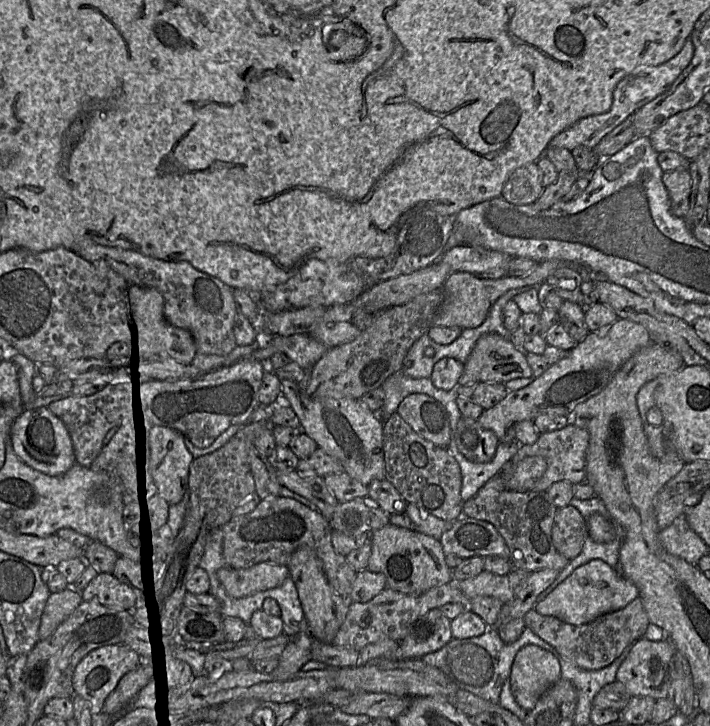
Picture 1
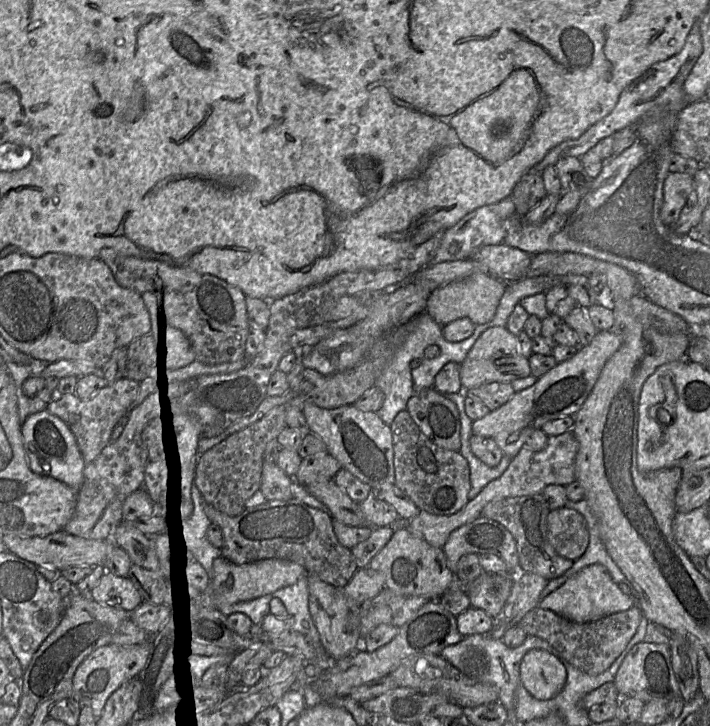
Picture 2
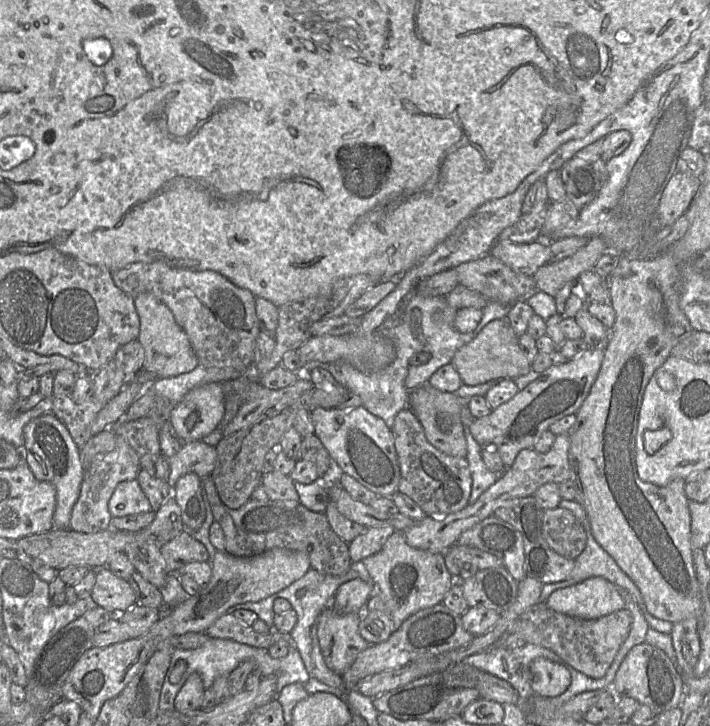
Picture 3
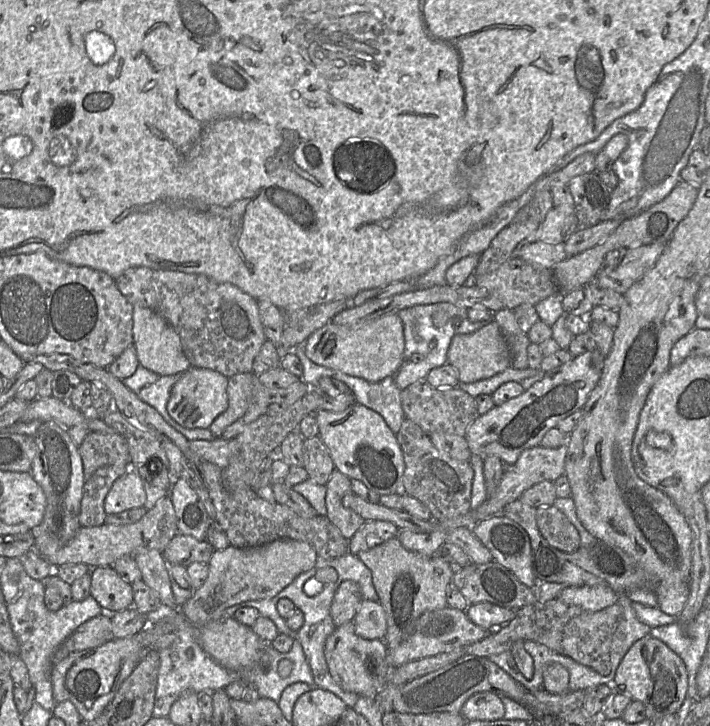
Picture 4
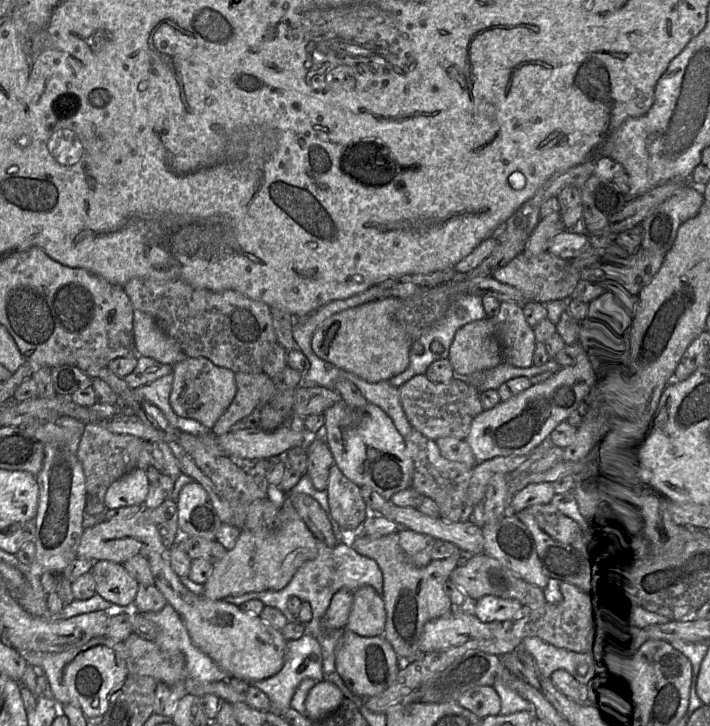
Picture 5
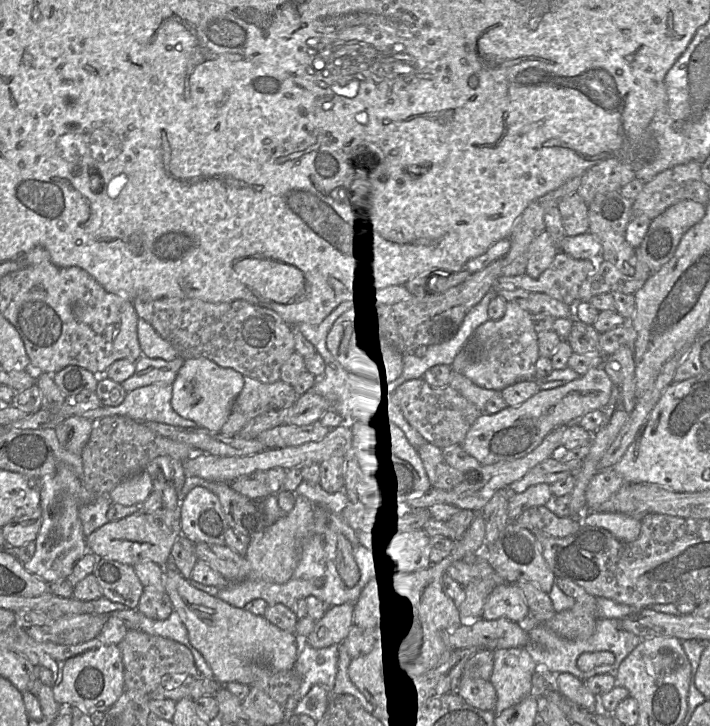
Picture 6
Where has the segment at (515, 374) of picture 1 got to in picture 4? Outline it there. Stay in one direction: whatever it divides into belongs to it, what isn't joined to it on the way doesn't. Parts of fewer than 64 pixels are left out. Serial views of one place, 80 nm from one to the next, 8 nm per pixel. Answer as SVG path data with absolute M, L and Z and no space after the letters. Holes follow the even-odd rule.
M492 320L469 334L455 334L447 352L447 363L456 370L462 383L487 379L510 368L509 348L497 322Z

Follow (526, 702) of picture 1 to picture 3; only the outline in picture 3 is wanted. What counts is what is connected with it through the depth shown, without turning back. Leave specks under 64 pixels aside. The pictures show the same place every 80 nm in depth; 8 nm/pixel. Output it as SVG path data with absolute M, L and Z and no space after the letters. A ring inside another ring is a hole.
M538 657L532 661L531 686L542 697L556 697L564 693L571 683L568 669L547 658Z

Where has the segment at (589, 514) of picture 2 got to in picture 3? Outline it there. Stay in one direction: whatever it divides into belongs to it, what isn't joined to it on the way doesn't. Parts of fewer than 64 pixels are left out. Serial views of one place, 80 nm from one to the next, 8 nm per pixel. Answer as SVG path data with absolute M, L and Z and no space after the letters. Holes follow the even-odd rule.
M562 499L558 507L570 510L580 521L587 536L586 547L575 559L575 566L567 580L543 584L539 602L546 602L549 596L558 589L583 582L591 577L603 577L618 589L628 591L633 600L643 607L642 596L636 584L593 537L590 522L583 506L576 500Z

